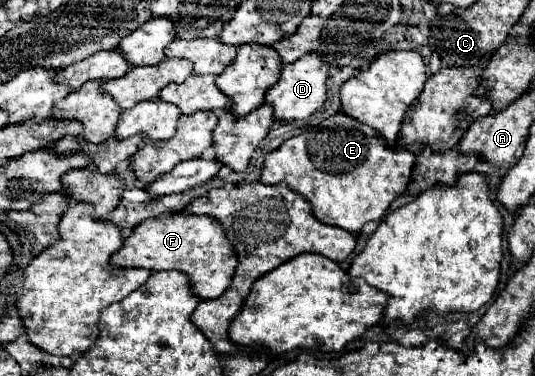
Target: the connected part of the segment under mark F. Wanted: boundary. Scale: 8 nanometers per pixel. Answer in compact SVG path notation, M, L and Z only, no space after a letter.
M186 211L164 213L154 219L146 219L134 227L124 247L112 255L114 267L146 267L152 271L178 269L190 273L192 291L200 299L220 297L232 283L234 269L238 267L238 255L230 245L220 221L206 215L192 215Z

